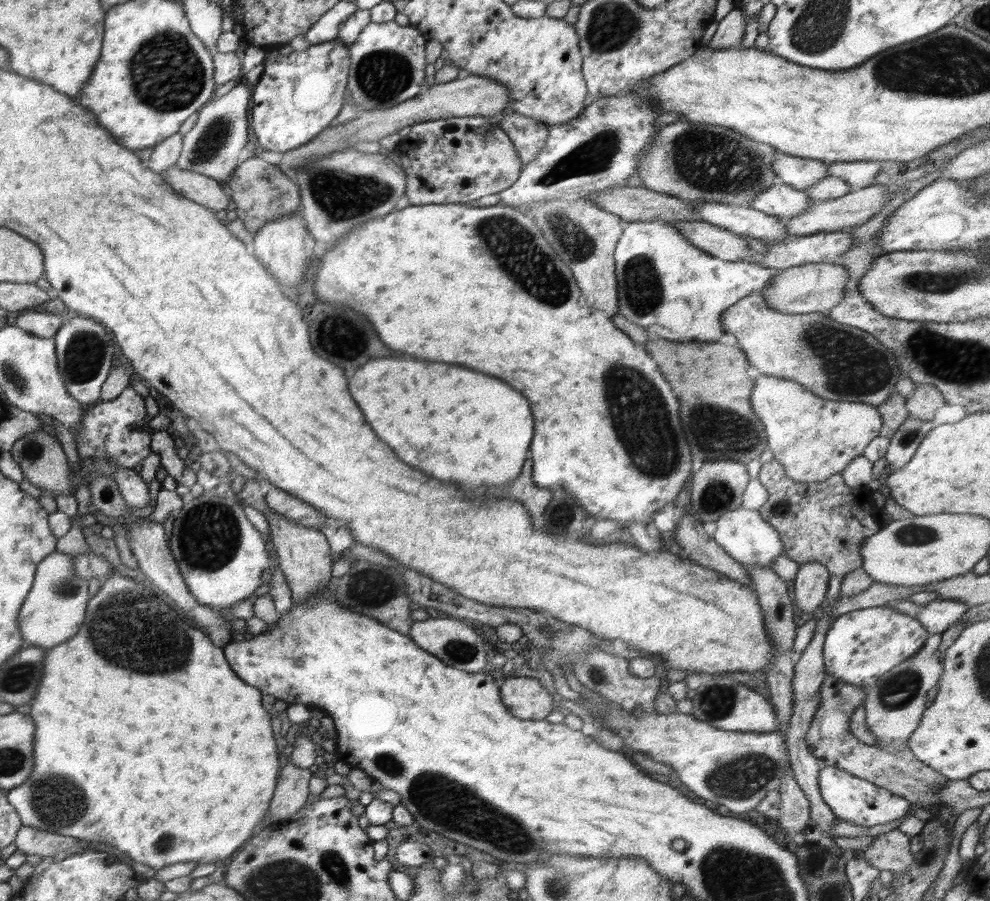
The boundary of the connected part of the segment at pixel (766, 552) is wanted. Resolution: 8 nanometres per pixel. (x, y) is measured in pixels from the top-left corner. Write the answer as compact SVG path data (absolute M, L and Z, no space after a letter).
M738 508L732 512L722 514L716 520L716 529L713 539L734 560L742 565L754 567L771 567L775 559L783 554L784 545L778 531L766 522L757 510Z

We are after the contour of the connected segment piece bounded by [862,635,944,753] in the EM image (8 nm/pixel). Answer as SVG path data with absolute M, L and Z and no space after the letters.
M940 635L930 636L923 650L880 675L876 682L867 688L867 698L862 704L865 708L866 727L876 737L875 744L890 753L908 747L908 737L918 727L922 713L929 704L928 690L938 684L938 679L944 671L943 661L932 654L937 650L939 642Z

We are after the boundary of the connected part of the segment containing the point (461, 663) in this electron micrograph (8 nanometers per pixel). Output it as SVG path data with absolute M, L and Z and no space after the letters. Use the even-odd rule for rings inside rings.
M430 617L424 621L416 621L410 626L408 635L418 647L436 655L444 664L472 674L486 671L486 650L490 643L476 628L468 627L455 617Z

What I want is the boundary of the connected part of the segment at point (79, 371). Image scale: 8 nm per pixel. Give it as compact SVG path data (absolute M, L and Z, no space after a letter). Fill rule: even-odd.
M71 315L65 321L63 328L55 335L56 354L58 354L59 370L63 375L64 386L72 397L79 399L86 407L94 404L103 392L102 384L106 384L106 376L116 352L116 344L112 342L105 326L86 315Z

